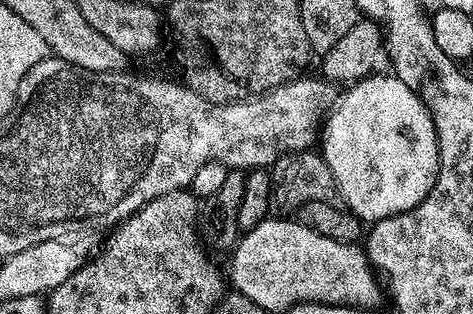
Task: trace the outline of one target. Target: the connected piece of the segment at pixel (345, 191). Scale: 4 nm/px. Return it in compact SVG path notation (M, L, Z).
M393 75L379 76L354 82L348 88L351 90L336 100L321 129L321 156L329 171L333 171L342 204L363 223L374 223L417 207L429 195L439 174L439 140L425 103L401 79Z

